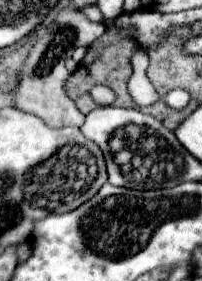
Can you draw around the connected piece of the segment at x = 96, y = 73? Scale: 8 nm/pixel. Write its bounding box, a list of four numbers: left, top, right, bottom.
[66,21,138,115]

